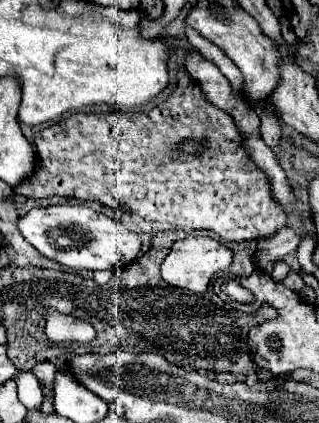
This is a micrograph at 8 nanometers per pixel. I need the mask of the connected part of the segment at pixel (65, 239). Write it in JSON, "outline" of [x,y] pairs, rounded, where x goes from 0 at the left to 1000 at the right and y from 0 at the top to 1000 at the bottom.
{"outline":[[[257,482],[100,492],[82,511],[56,520],[56,544],[125,600],[238,643],[357,638],[382,619],[395,624],[426,615],[445,586],[439,553],[395,544],[382,530],[339,515],[332,506]]]}

